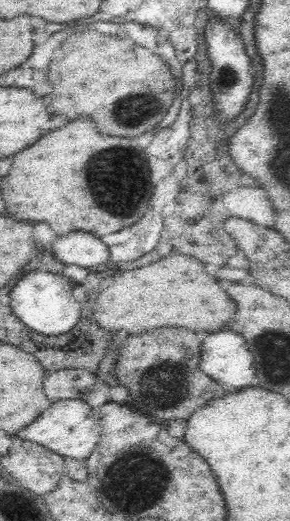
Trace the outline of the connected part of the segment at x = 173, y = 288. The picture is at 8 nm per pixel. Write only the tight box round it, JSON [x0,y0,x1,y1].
[94,256,237,336]

